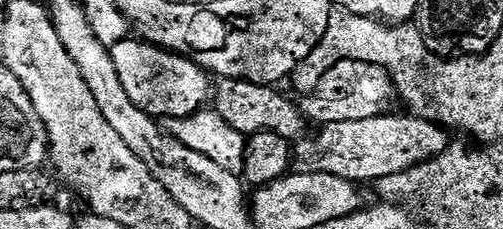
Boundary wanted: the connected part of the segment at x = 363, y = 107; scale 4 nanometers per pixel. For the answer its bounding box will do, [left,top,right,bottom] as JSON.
[298,57,389,126]

